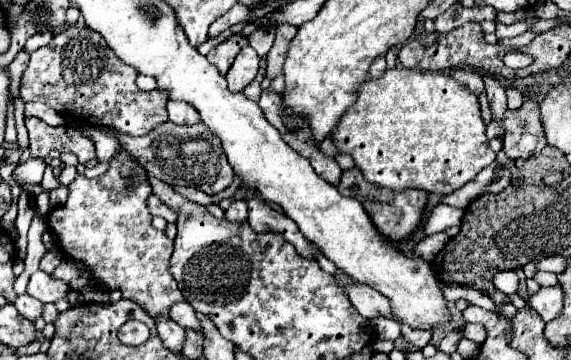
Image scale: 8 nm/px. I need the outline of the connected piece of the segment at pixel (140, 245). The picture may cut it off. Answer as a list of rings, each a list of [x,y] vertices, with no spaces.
[[[123,149],[109,163],[111,163],[109,171],[101,177],[87,179],[83,175],[77,175],[71,181],[67,203],[49,213],[49,229],[55,233],[59,245],[63,247],[63,253],[67,257],[71,257],[73,261],[81,261],[103,287],[107,287],[107,289],[119,287],[123,291],[125,299],[133,299],[151,317],[157,317],[157,315],[169,317],[169,307],[177,301],[183,301],[183,295],[177,289],[177,283],[169,273],[173,241],[163,231],[153,229],[151,215],[145,207],[145,201],[151,195],[151,187],[147,183],[147,173]]]

